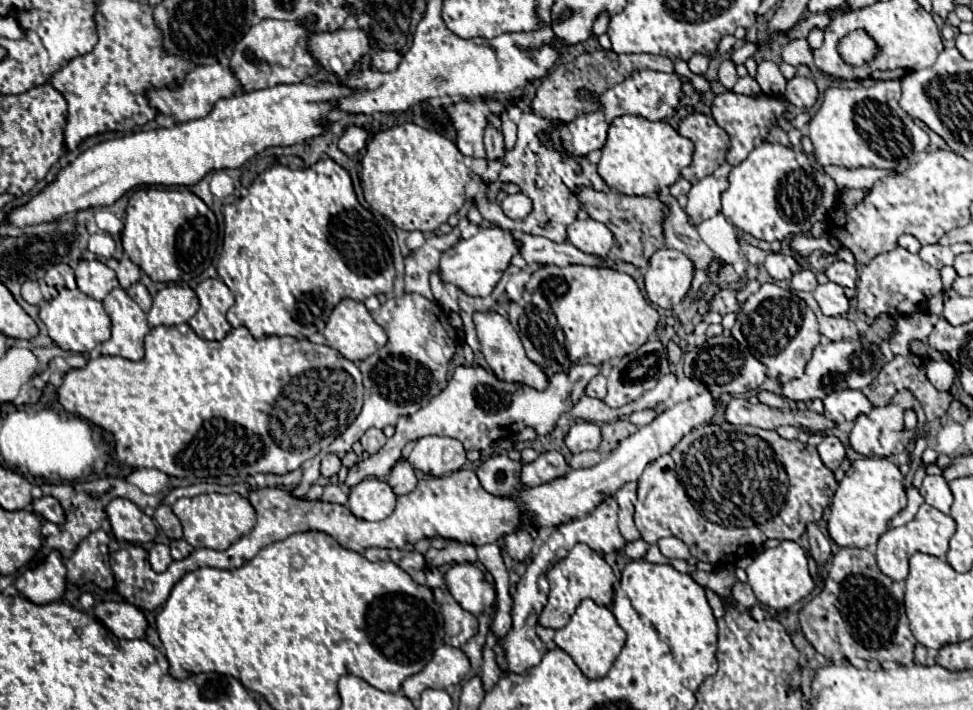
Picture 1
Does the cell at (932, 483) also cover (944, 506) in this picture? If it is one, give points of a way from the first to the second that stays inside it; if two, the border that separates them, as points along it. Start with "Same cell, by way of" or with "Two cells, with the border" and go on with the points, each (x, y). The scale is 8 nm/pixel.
Same cell, by way of (938, 494)

